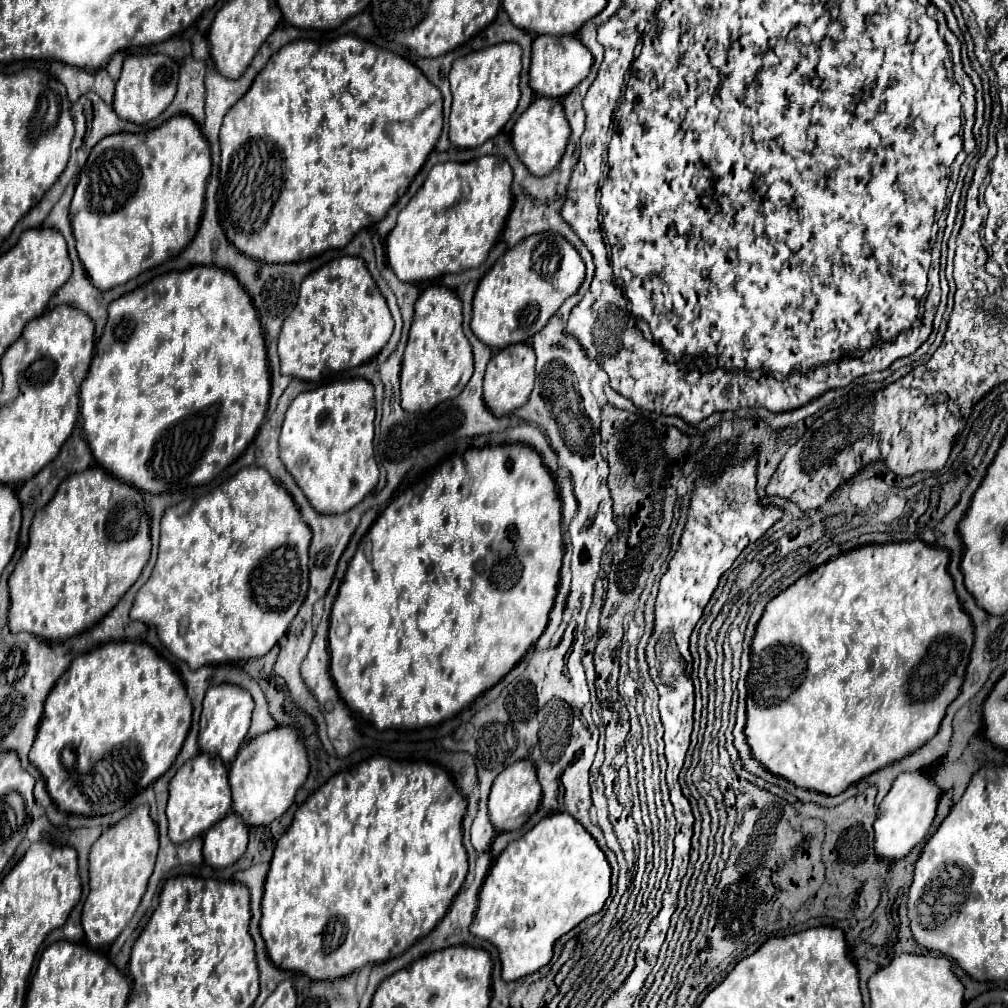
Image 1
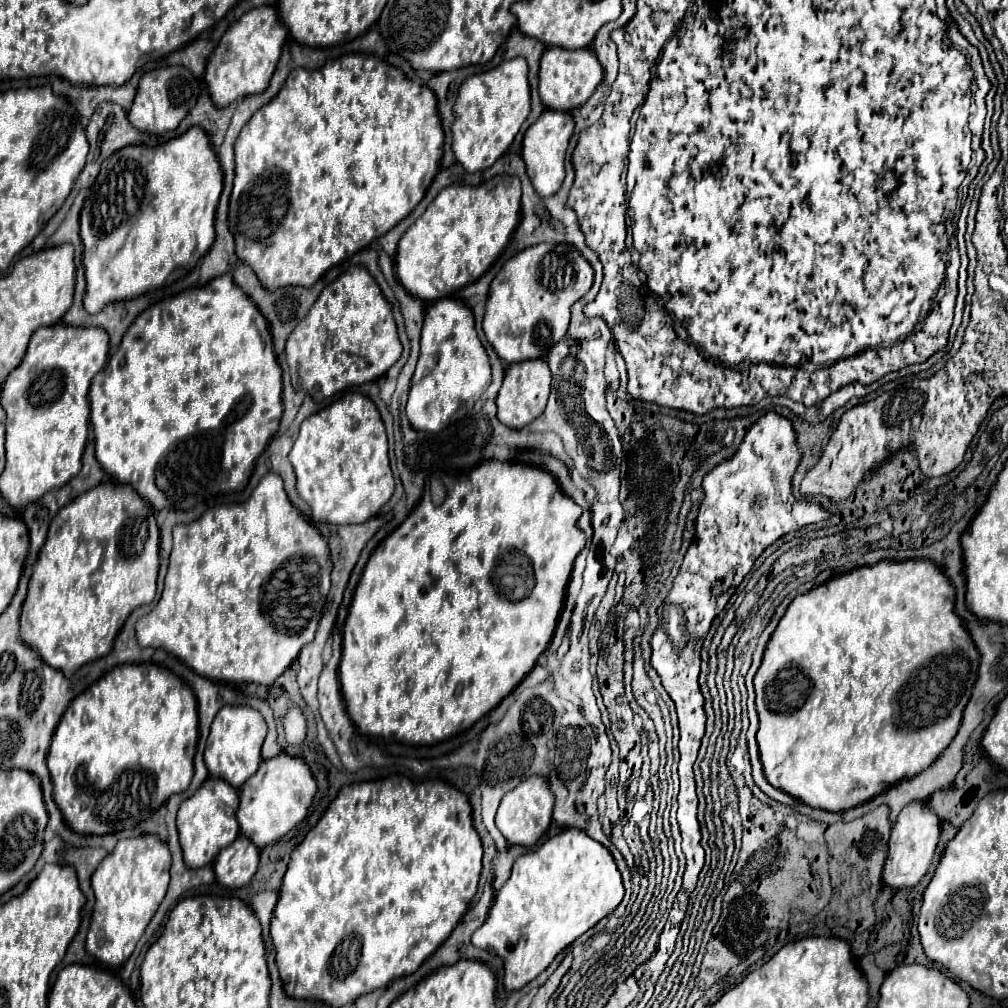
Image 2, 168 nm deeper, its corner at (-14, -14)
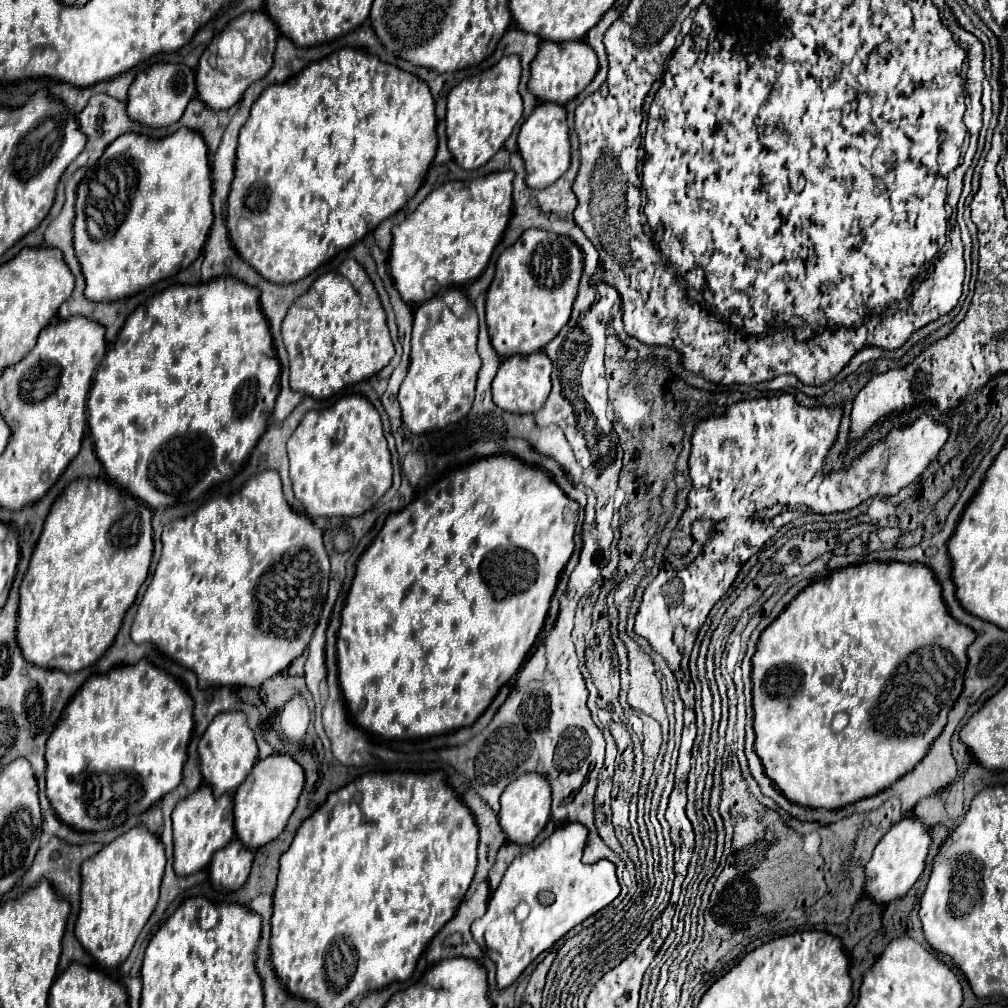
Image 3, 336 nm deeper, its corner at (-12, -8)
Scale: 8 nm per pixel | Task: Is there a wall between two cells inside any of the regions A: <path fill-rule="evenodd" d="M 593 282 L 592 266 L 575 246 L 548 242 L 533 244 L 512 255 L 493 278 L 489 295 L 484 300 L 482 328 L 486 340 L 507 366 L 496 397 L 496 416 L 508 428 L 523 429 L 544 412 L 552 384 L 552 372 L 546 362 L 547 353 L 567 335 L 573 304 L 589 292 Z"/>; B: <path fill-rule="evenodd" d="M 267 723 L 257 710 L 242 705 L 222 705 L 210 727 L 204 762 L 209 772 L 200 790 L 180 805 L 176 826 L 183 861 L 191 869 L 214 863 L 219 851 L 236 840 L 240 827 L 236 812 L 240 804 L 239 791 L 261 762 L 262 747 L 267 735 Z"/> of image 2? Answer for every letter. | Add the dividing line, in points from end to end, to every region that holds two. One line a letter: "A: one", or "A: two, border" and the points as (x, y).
A: two, border (545, 359), (541, 357), (525, 359), (507, 366)
B: two, border (209, 777), (221, 777), (238, 792)

